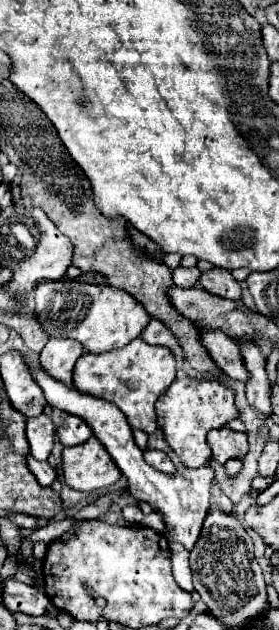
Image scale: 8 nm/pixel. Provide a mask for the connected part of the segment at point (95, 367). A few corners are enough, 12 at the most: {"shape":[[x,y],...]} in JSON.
{"shape":[[135,338],[83,354],[79,392],[115,404],[153,434],[155,402],[175,380],[169,348]]}

